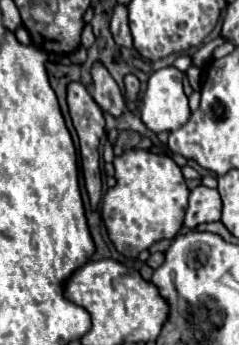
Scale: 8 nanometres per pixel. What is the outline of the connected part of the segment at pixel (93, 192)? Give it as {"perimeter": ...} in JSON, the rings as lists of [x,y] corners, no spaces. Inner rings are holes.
{"perimeter":[[[71,83],[67,87],[67,105],[79,135],[81,169],[85,177],[85,189],[89,193],[91,209],[97,211],[101,201],[101,175],[99,175],[99,139],[103,135],[105,119],[101,107],[93,101],[89,91],[81,83]]]}

